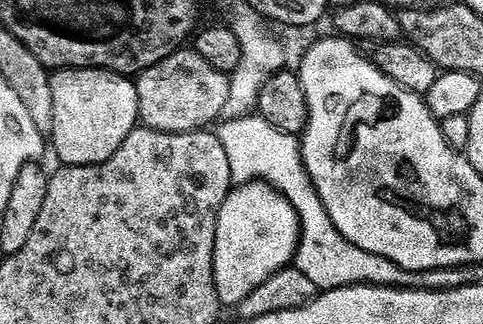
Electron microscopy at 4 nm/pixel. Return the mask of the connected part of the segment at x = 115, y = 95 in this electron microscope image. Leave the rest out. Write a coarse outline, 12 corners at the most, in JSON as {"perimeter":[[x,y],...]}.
{"perimeter":[[57,69],[51,148],[106,163],[138,128],[135,80]]}

